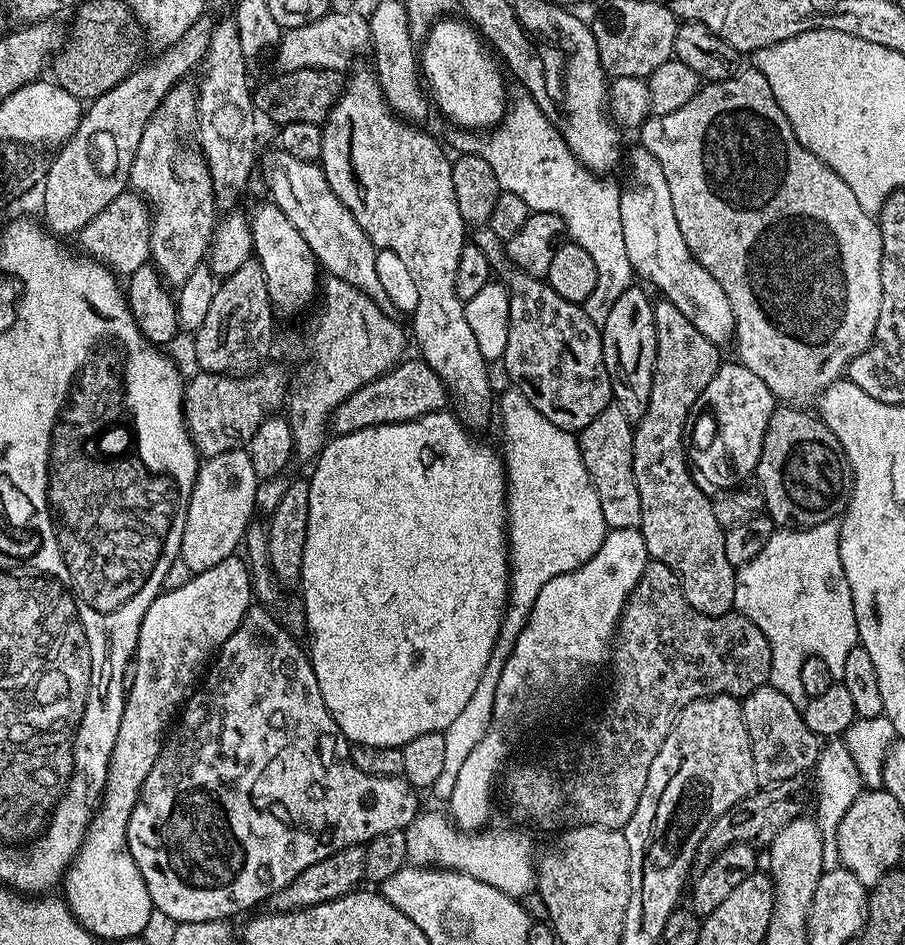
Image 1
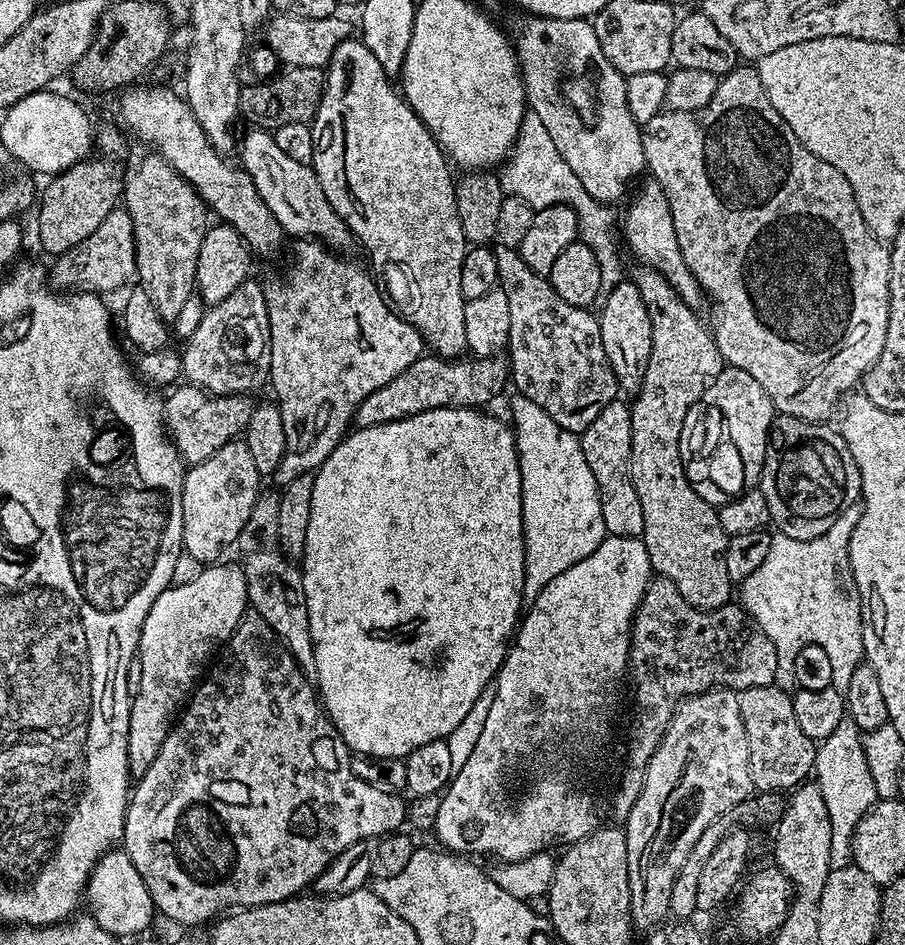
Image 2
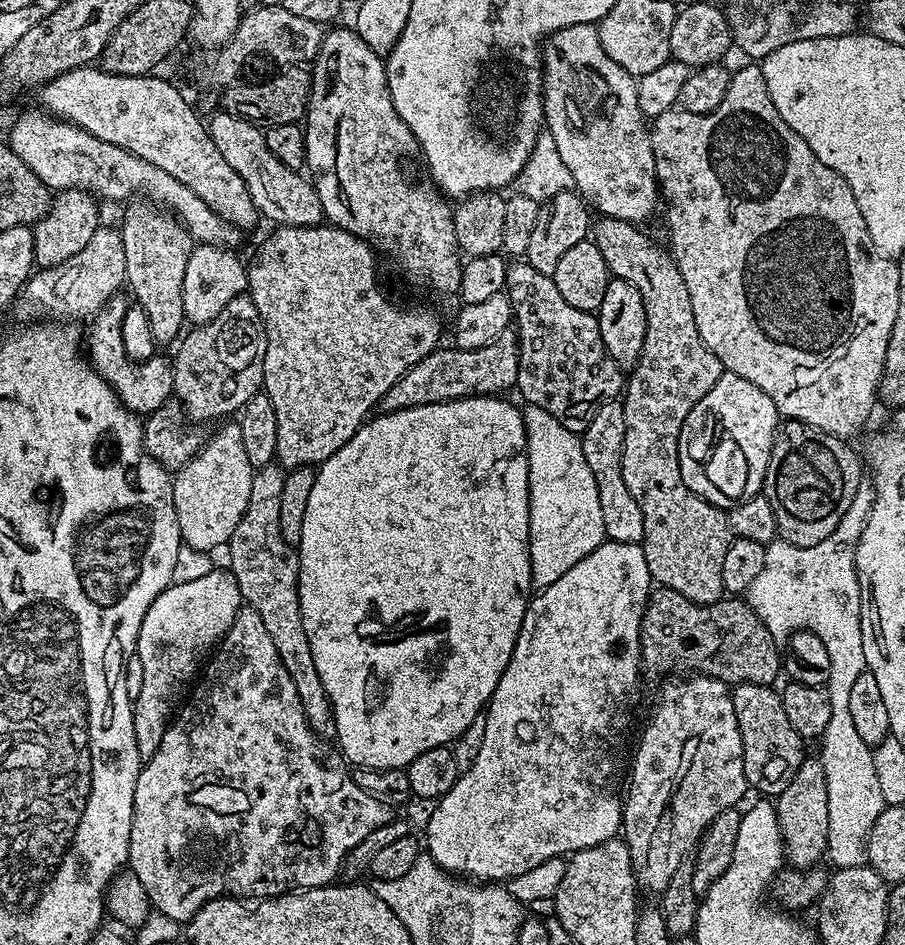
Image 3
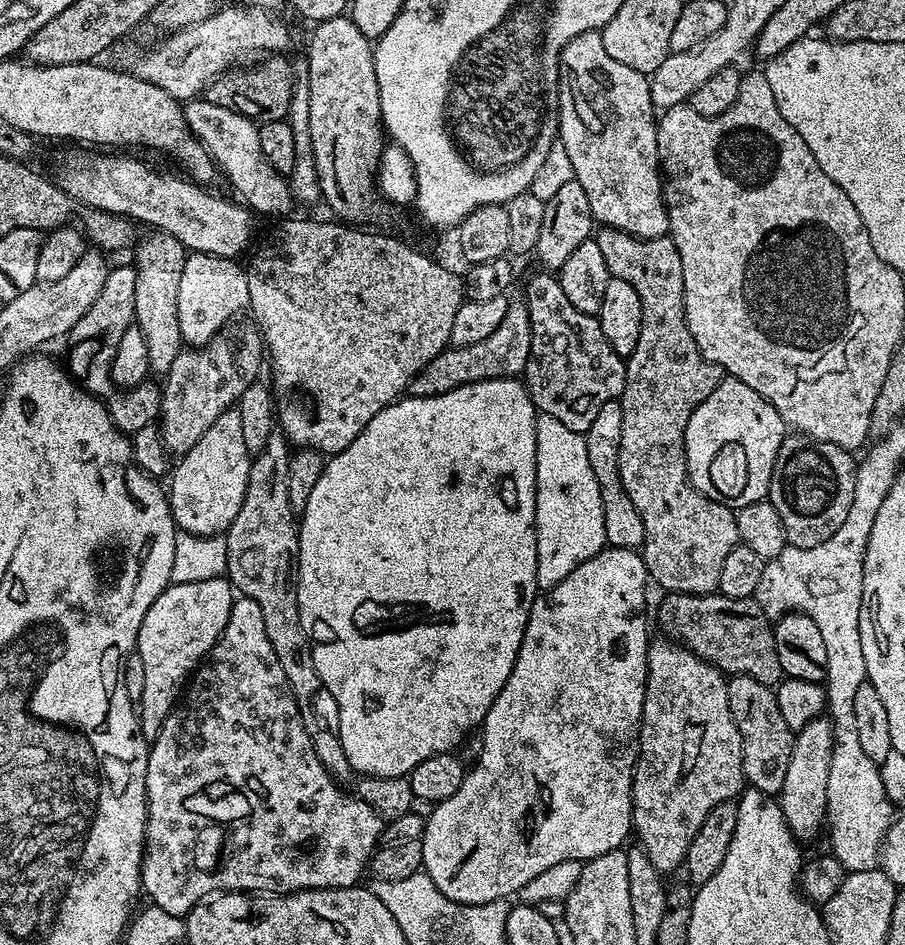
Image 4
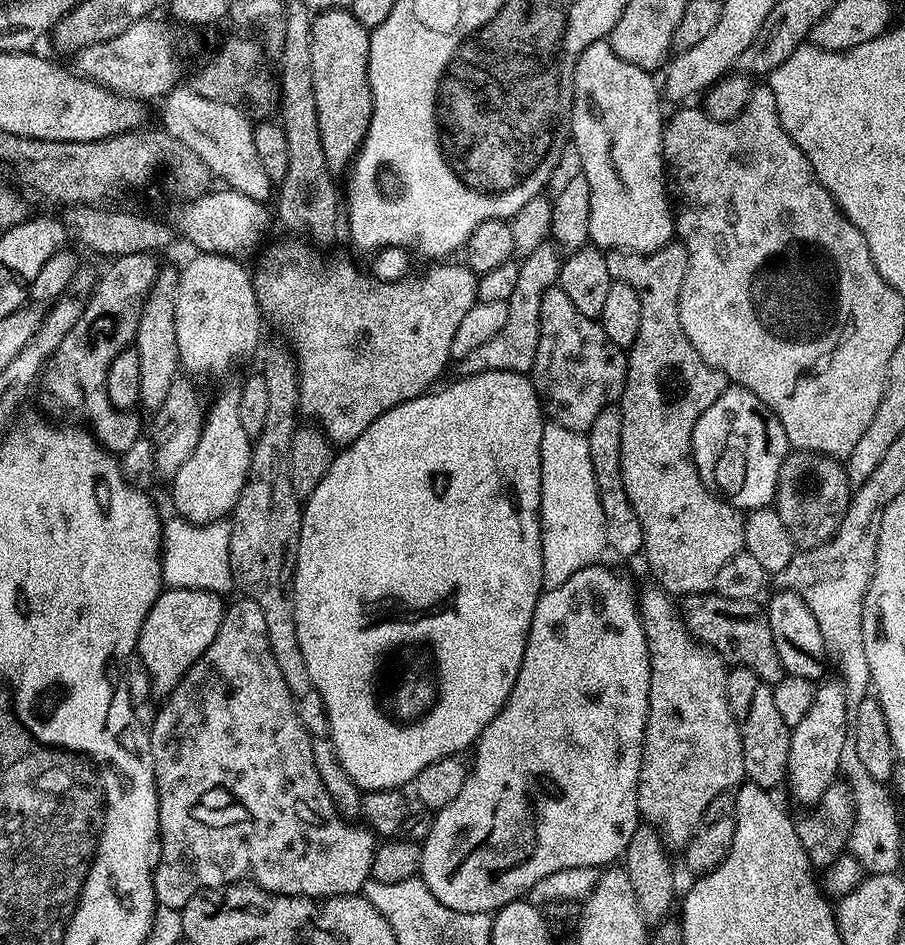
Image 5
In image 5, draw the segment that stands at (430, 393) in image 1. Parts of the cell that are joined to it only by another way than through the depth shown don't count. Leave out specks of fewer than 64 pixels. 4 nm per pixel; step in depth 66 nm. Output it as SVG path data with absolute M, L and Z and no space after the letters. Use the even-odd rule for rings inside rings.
M545 242L519 261L518 286L514 286L514 294L508 299L506 323L490 342L482 342L478 350L470 350L468 356L459 357L459 375L473 376L483 372L523 372L531 373L534 358L538 354L538 338L540 337L540 315L542 302L548 289L553 287L560 278L562 252L555 243Z

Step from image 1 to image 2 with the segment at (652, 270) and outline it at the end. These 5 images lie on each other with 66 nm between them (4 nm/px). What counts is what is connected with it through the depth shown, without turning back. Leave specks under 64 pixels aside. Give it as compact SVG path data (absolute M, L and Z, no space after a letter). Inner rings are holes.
M651 178L645 180L645 184L637 192L635 189L627 201L628 213L622 216L623 243L628 243L629 250L637 256L635 259L639 263L658 270L658 274L662 274L662 278L666 278L666 282L670 282L670 286L678 290L686 306L697 310L703 309L703 304L706 304L704 289L700 287L694 274L690 274L690 266L686 266L686 258L682 258L682 249L678 247L678 234L674 234L674 218L670 215L670 202L666 202L666 194L656 180Z

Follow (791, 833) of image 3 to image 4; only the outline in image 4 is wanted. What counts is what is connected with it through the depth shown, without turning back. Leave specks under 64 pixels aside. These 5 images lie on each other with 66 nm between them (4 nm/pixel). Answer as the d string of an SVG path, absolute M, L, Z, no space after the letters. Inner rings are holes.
M828 718L811 720L802 731L795 733L790 754L790 766L786 769L786 782L782 782L782 790L778 794L780 809L795 834L797 841L812 840L824 828L828 814L827 783L829 781L831 750L834 746L834 734L832 733L832 721Z

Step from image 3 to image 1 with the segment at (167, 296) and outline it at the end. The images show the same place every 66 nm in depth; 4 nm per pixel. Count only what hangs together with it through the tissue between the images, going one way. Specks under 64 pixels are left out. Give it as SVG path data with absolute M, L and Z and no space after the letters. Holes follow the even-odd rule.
M188 82L176 84L168 91L150 122L146 122L146 130L142 130L128 179L131 191L144 197L152 213L148 251L151 263L161 280L176 290L205 263L218 223L208 165L195 147L184 145L184 139L196 132L196 94L197 89L193 85L191 88Z

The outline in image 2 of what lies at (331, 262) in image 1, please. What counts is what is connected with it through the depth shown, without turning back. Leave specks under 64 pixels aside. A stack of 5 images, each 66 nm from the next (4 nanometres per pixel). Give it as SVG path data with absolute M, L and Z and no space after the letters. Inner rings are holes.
M259 126L253 127L252 132L243 133L242 139L238 144L238 153L240 152L239 163L245 172L250 174L262 202L270 206L270 214L278 218L278 222L284 227L285 233L292 238L315 238L328 245L333 250L344 250L348 243L353 243L352 232L344 225L342 218L334 214L334 206L326 202L326 194L322 194L322 186L318 186L318 178L314 170L302 162L294 162L294 158L289 158L283 150L274 143L271 131L265 130Z

